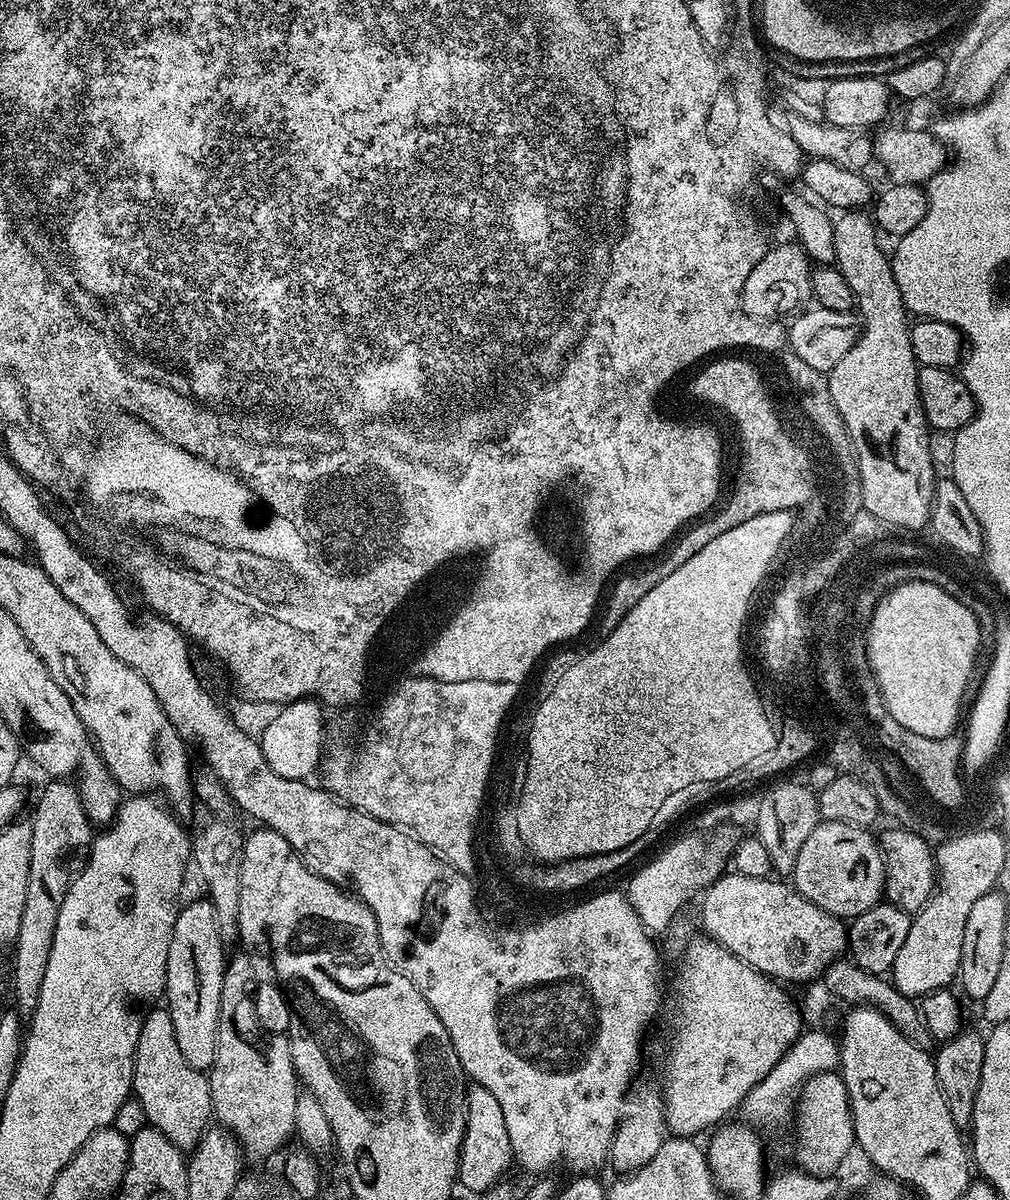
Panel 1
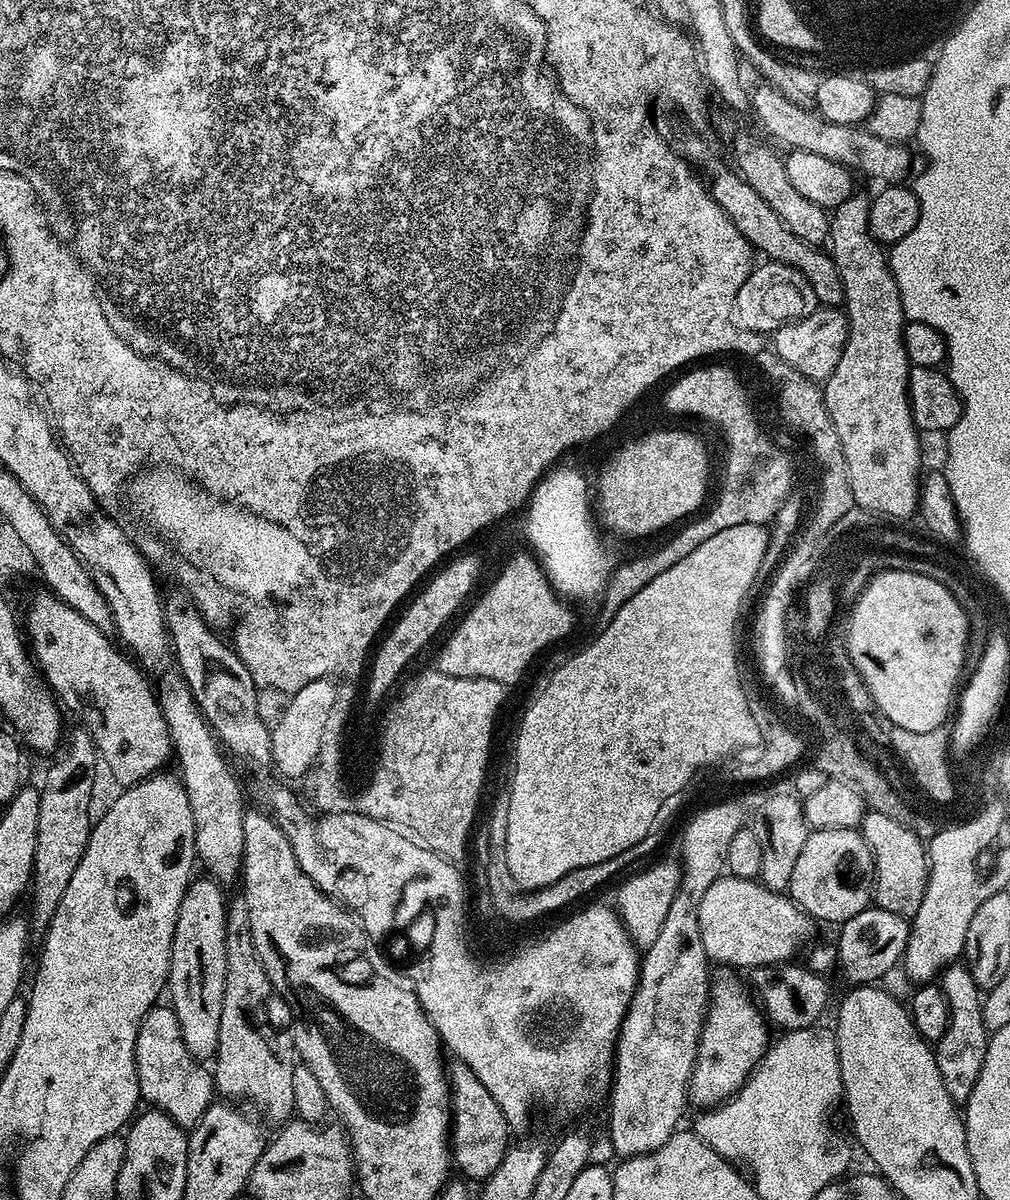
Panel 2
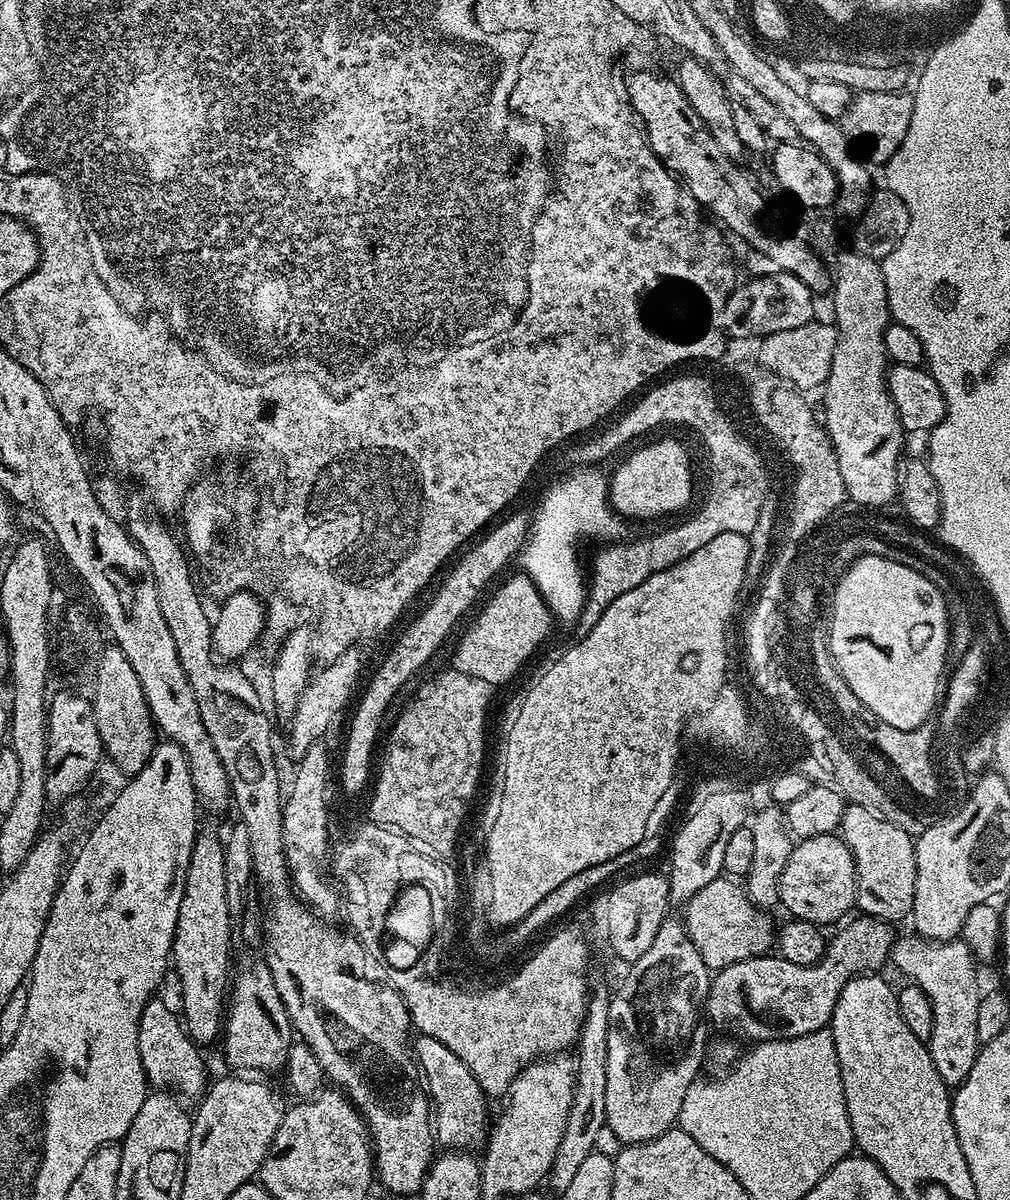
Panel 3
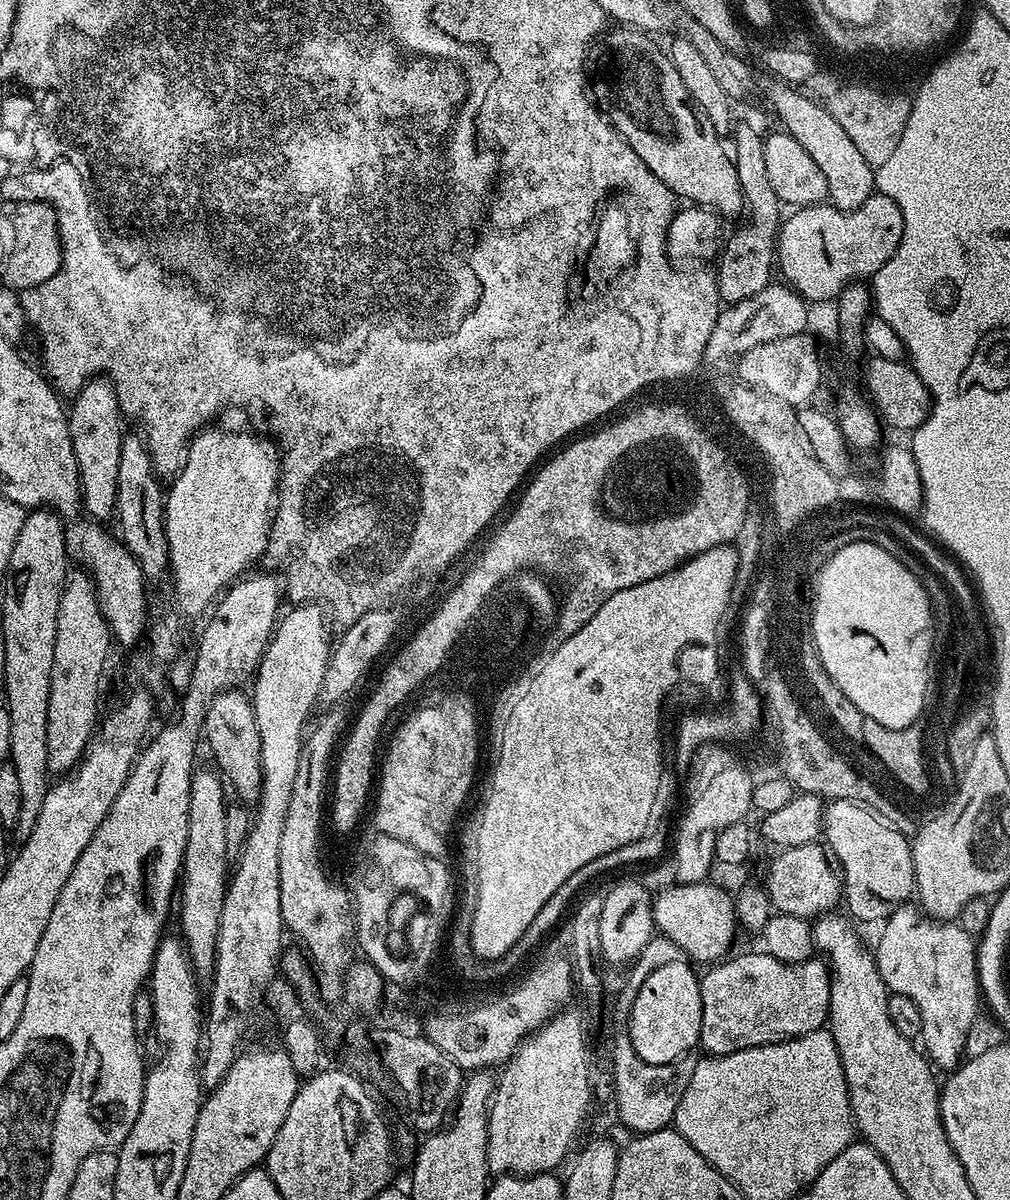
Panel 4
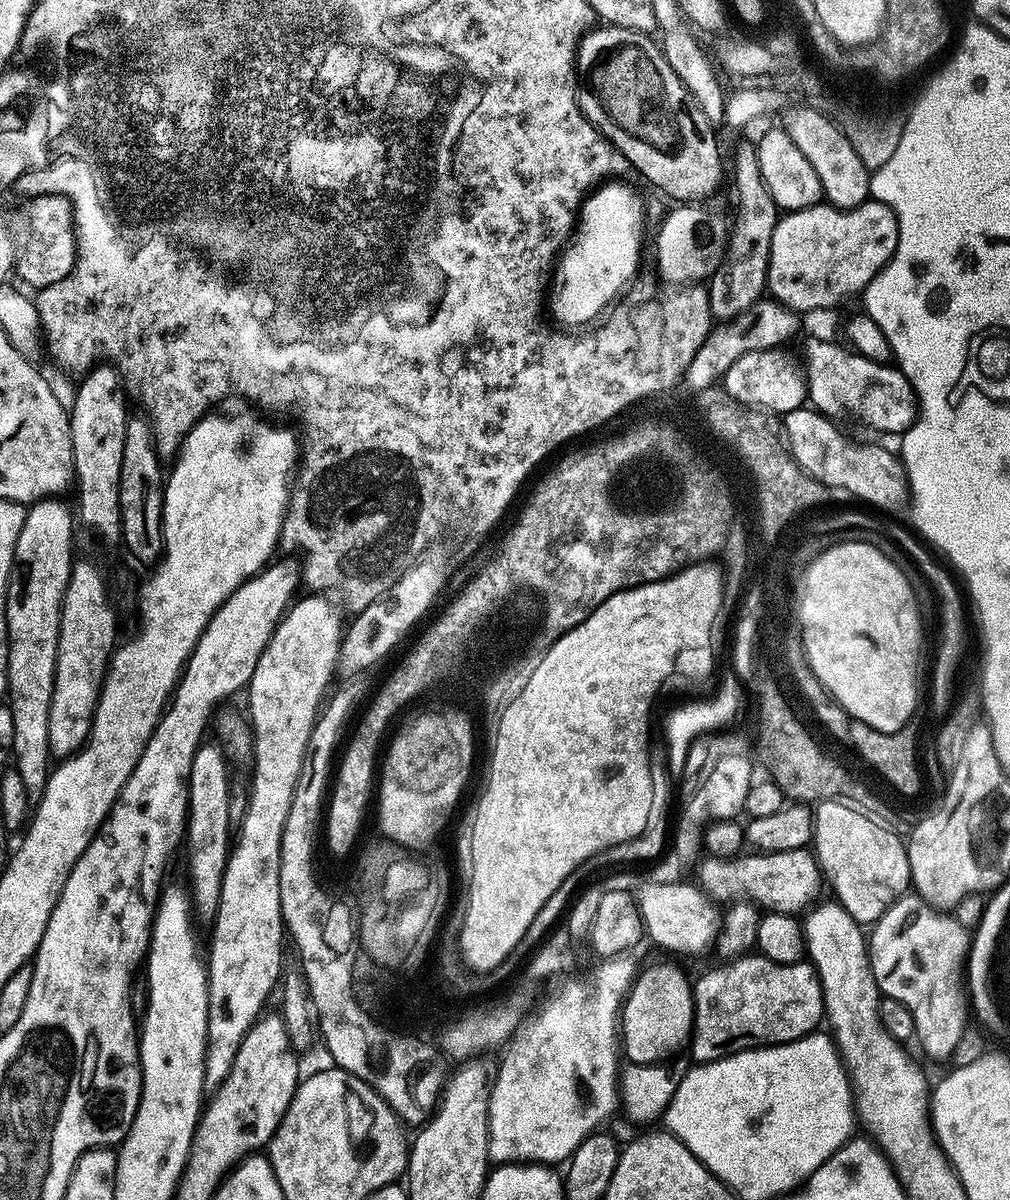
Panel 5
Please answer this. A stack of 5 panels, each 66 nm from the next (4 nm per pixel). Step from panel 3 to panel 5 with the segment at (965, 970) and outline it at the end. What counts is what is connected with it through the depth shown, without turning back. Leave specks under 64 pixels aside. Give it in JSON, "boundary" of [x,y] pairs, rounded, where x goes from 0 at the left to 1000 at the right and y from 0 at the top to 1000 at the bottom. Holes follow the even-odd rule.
{"boundary":[[[896,745],[890,747],[887,751],[880,755],[873,765],[869,765],[867,769],[862,771],[861,779],[858,781],[859,785],[859,801],[863,806],[863,811],[867,816],[867,820],[871,823],[872,828],[875,830],[885,832],[889,835],[893,835],[893,838],[897,838],[897,842],[901,842],[901,845],[905,848],[905,858],[907,863],[905,864],[906,869],[911,869],[911,873],[919,880],[925,880],[929,883],[935,883],[935,884],[942,881],[945,872],[949,872],[949,865],[952,865],[960,852],[960,838],[956,834],[955,828],[952,826],[952,814],[955,813],[956,798],[959,793],[960,788],[960,777],[947,768],[946,763],[940,762],[938,759],[929,758],[919,753],[914,750],[912,747],[906,745]]]}

